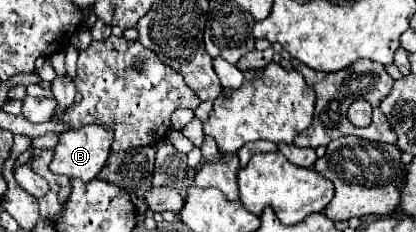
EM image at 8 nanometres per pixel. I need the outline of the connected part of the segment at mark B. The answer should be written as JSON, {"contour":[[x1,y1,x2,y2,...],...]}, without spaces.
{"contour":[[86,125,60,135,54,149,54,159,50,169,70,179,78,177,84,183,92,181,104,167,110,147,114,141,114,131,110,127]]}

